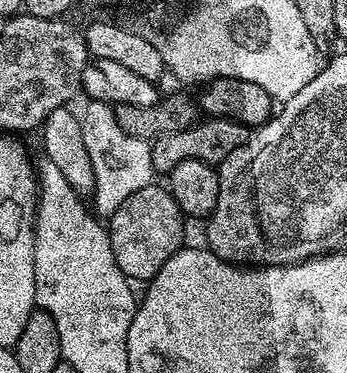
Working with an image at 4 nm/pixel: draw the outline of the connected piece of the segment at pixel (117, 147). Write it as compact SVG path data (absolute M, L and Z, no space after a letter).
M77 91L66 106L76 119L83 149L92 171L93 208L97 214L110 217L121 210L135 192L149 186L154 178L151 144L142 138L131 137L117 123L111 104L91 100L83 91Z

